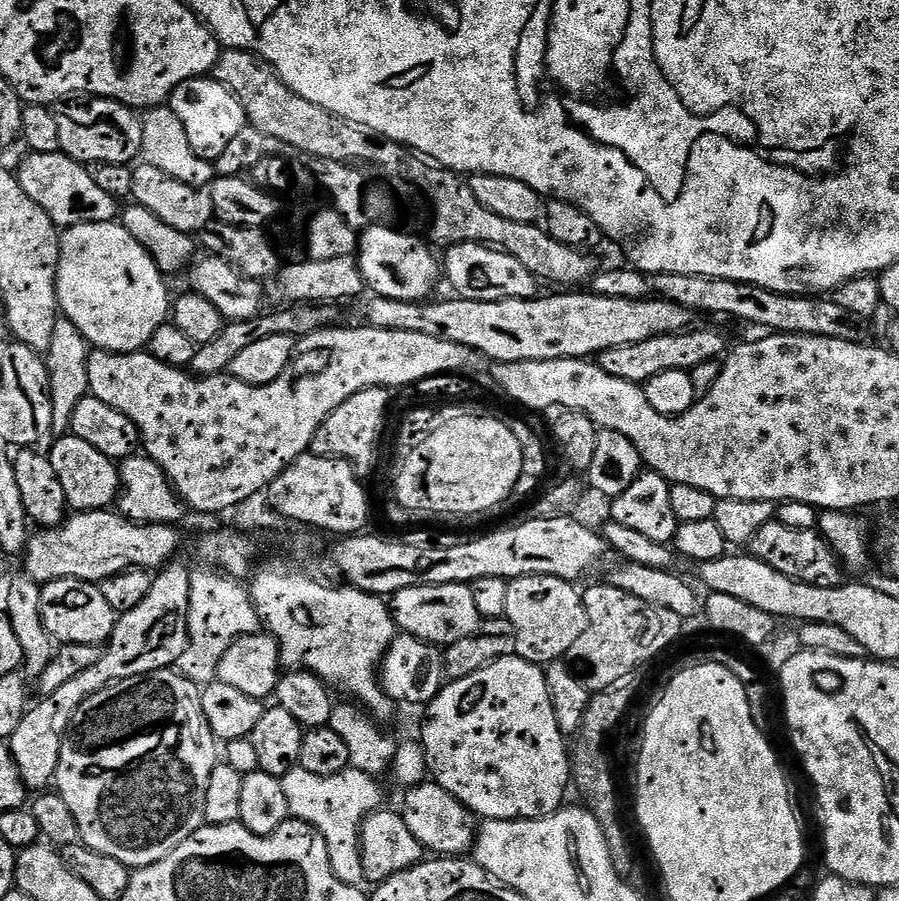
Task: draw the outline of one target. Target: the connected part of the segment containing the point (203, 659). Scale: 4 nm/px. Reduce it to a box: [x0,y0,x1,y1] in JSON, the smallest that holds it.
[178,570,261,685]

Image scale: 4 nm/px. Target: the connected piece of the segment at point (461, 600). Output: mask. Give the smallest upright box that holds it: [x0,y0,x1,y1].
[390,584,482,646]

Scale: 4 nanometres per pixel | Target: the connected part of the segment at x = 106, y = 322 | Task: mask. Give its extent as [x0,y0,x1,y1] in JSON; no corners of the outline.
[56,222,170,352]

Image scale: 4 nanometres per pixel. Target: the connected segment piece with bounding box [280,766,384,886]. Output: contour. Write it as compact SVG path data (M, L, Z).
M297 766L280 777L280 781L286 794L289 813L295 819L317 828L322 838L326 838L334 874L343 884L363 885L364 858L360 830L364 826L364 819L383 805L380 804L384 800L380 793L381 781L351 766L342 770L342 774L330 774L330 778L310 774L310 770Z

